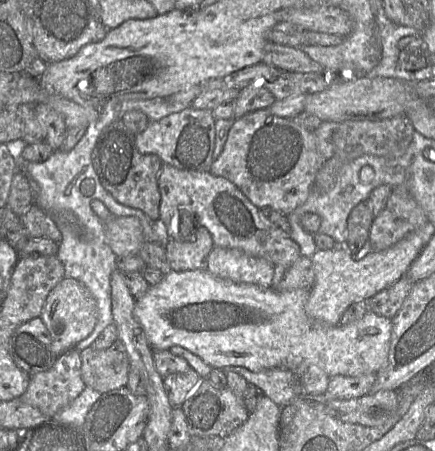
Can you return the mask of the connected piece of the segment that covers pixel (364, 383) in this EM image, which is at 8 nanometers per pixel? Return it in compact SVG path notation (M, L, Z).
M364 374L357 377L337 375L330 378L324 395L331 399L360 398L371 392L376 374Z

